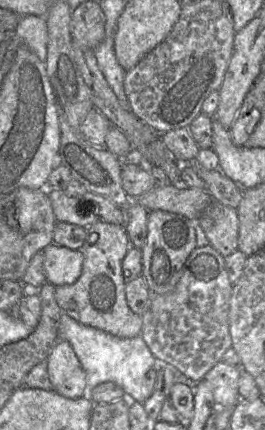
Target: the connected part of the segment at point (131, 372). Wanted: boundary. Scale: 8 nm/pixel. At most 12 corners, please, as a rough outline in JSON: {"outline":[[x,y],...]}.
{"outline":[[66,313],[67,340],[86,372],[86,393],[105,382],[147,399],[156,358],[141,335],[119,338]]}

